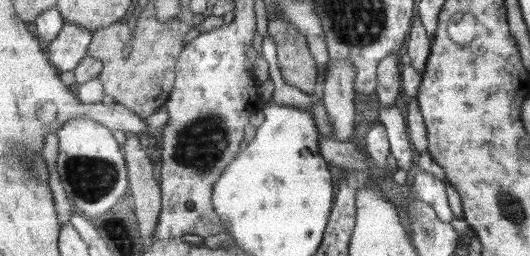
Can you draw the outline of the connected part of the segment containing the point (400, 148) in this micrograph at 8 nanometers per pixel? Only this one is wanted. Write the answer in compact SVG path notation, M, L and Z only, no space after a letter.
M395 104L390 106L378 105L378 123L384 127L389 144L391 157L396 161L397 168L405 171L410 170L412 153L408 140L406 123Z

